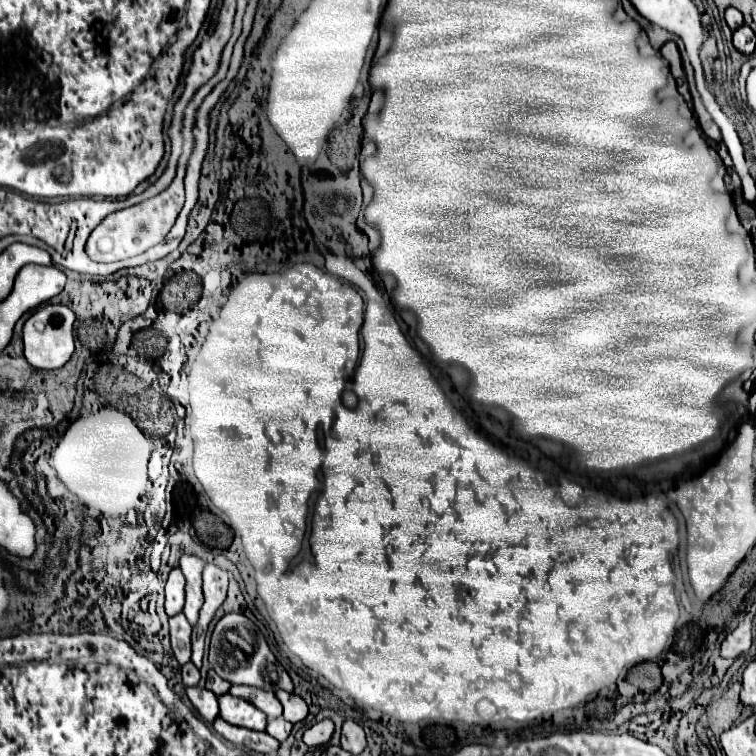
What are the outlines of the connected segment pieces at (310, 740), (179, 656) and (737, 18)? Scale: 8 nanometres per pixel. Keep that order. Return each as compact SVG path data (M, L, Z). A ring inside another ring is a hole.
M323 719L303 733L303 741L307 747L325 747L329 743L331 735L333 735L333 721Z
M183 613L169 619L171 625L171 649L175 659L185 665L191 659L191 625Z
M729 7L729 9L725 9L725 21L735 31L739 25L743 25L743 15L735 7Z

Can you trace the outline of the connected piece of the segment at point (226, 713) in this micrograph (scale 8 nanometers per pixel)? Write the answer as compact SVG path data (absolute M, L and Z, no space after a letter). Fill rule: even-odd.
M225 693L219 697L219 711L221 711L219 717L223 717L223 721L227 721L231 725L239 725L239 727L255 729L255 731L265 731L267 717L243 699L235 699L229 693Z

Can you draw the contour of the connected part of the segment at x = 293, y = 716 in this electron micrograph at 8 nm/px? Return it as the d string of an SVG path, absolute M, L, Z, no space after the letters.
M281 691L275 693L275 697L279 699L279 703L283 705L283 717L289 721L289 723L299 723L307 717L309 709L307 709L307 703L295 695L295 693L287 693L287 691Z

